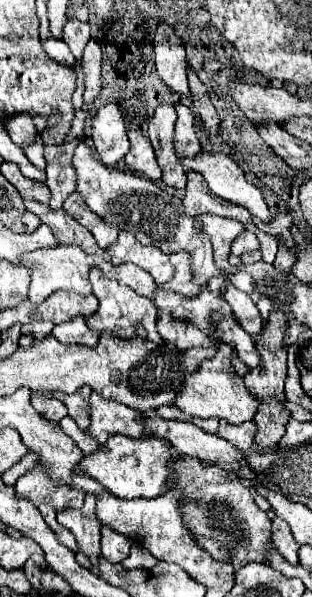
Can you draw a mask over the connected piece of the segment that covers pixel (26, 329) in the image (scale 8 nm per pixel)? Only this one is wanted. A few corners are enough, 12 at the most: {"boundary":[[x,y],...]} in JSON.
{"boundary":[[29,322],[23,326],[23,334],[41,338],[51,332],[53,322]]}

